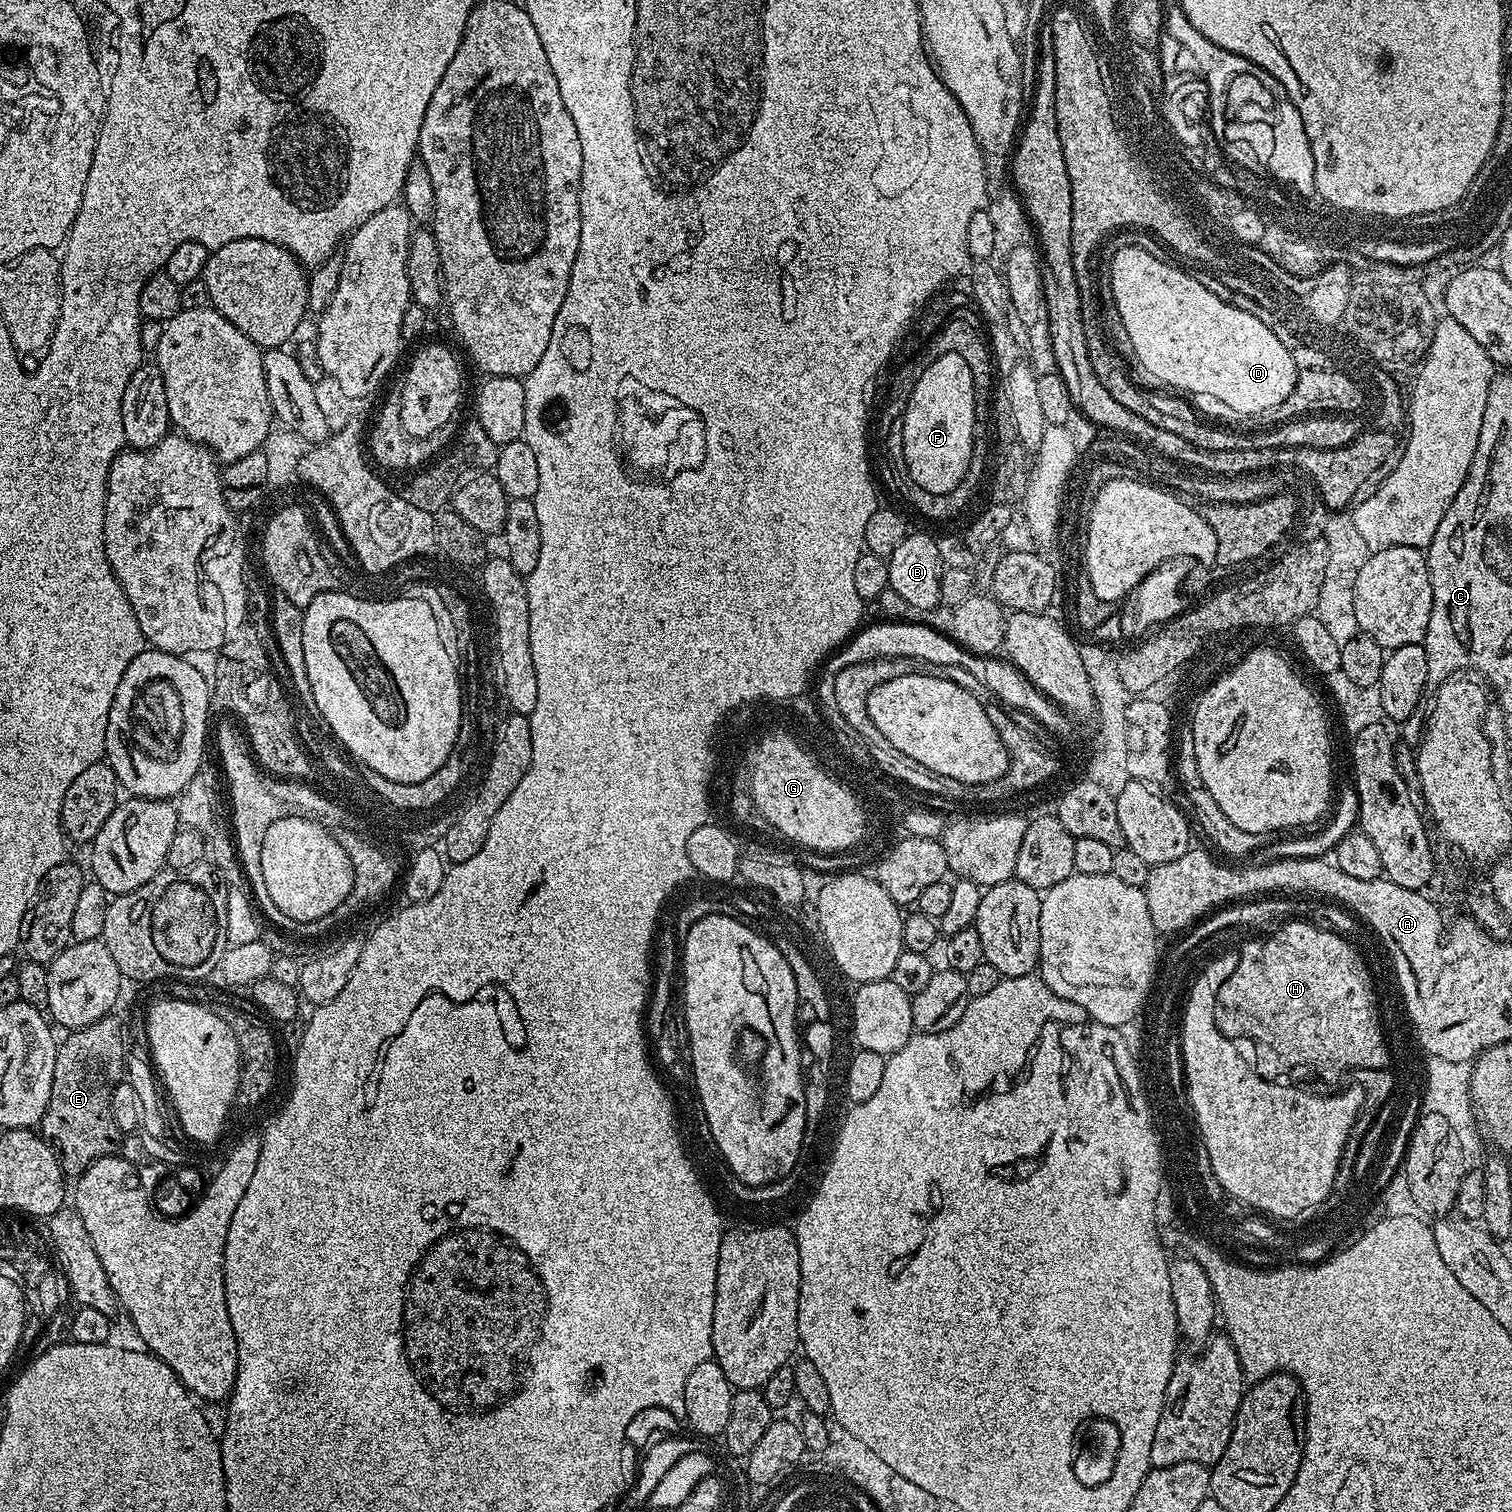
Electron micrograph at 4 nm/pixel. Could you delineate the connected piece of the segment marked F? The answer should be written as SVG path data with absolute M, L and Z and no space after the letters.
M949 354L944 360L935 360L932 368L922 373L913 392L909 396L909 404L905 412L908 414L908 424L904 428L904 448L908 452L904 456L904 468L909 468L925 487L933 487L939 492L945 488L953 488L959 472L964 472L964 464L968 464L968 447L972 437L972 375L964 368L962 354Z

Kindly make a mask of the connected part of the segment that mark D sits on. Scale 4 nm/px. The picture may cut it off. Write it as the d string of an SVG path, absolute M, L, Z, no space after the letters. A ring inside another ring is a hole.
M1120 246L1120 249L1113 254L1112 300L1116 303L1116 312L1120 315L1120 324L1124 327L1129 342L1132 343L1132 352L1136 355L1137 362L1154 379L1161 380L1162 383L1169 384L1172 388L1181 388L1182 391L1193 392L1196 396L1209 396L1212 400L1221 400L1226 407L1233 408L1240 416L1256 416L1259 412L1271 413L1286 399L1290 390L1294 390L1297 374L1294 358L1290 358L1290 350L1286 350L1286 346L1282 346L1282 342L1278 342L1274 330L1270 330L1262 322L1258 322L1258 318L1254 318L1254 314L1246 314L1246 310L1238 310L1226 302L1222 302L1222 298L1218 298L1218 294L1210 294L1210 290L1206 290L1206 286L1202 286L1202 282L1196 281L1189 275L1182 274L1181 271L1175 269L1175 266L1167 265L1166 262L1160 261L1144 249Z

